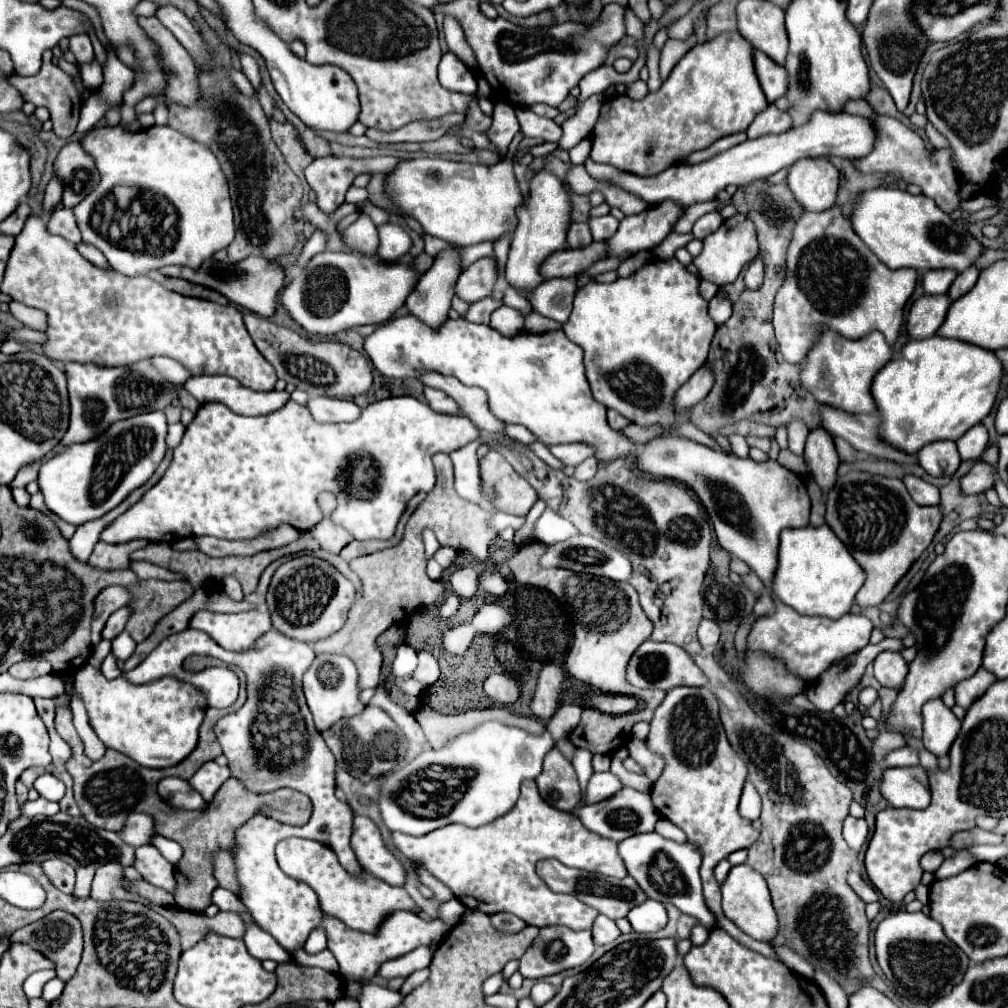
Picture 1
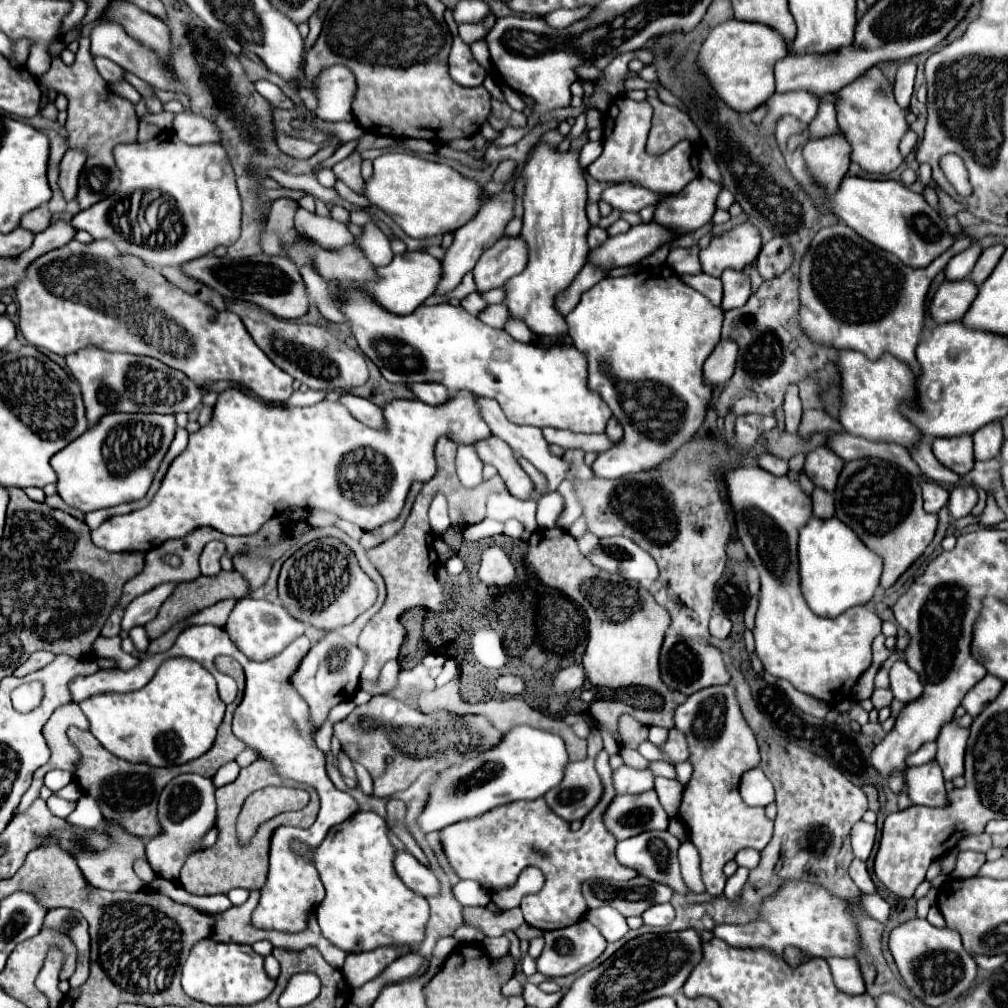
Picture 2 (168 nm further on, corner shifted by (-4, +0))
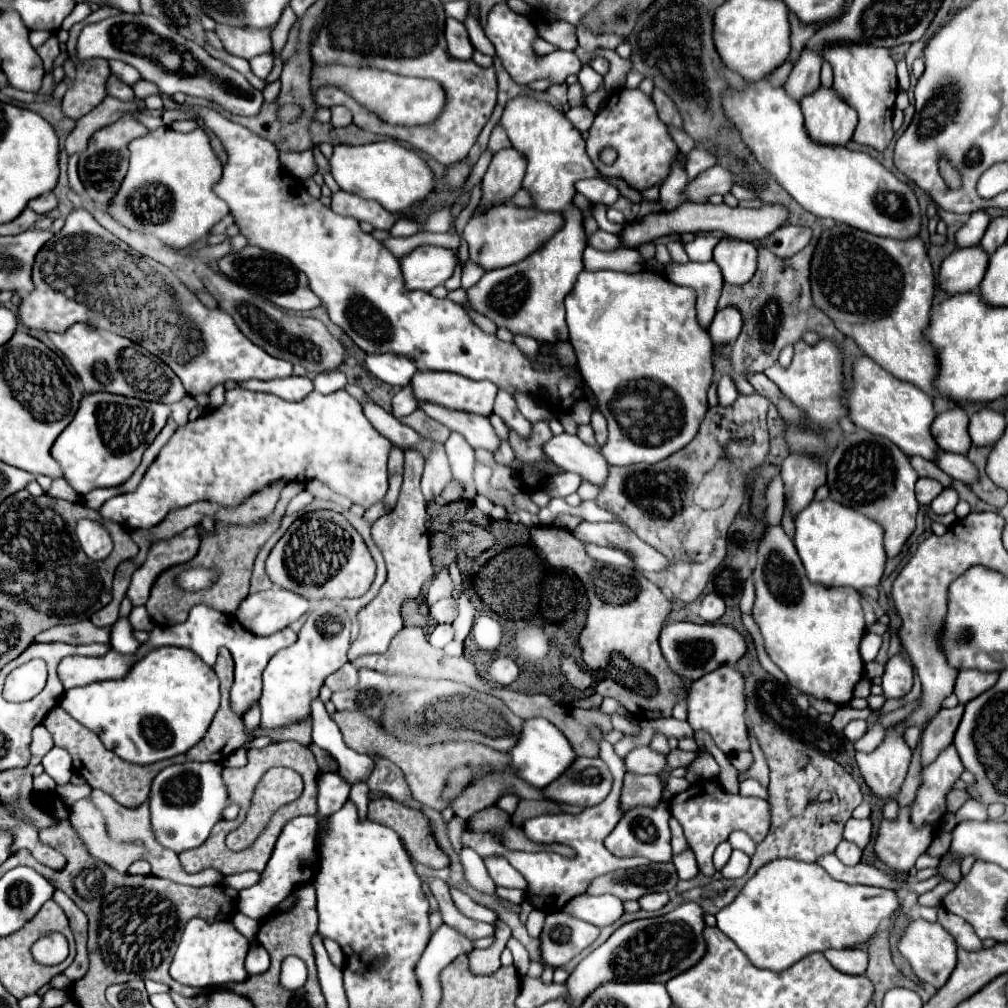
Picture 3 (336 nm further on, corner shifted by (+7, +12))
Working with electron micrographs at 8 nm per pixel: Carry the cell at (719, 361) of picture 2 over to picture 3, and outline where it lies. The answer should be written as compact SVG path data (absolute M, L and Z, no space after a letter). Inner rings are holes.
M724 307L716 313L708 333L716 347L732 343L742 329L742 313L736 307Z

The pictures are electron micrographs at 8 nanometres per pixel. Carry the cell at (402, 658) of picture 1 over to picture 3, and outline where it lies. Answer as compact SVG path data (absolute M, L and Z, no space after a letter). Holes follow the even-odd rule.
M453 623L439 624L430 634L428 641L435 647L443 648L454 639L455 630L456 628L454 628Z

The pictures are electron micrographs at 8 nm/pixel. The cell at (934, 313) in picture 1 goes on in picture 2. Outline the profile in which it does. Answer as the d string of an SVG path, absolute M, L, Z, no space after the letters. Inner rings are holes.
M945 281L935 291L931 303L929 303L929 315L935 323L953 323L963 317L963 313L969 309L977 295L977 287L969 281Z

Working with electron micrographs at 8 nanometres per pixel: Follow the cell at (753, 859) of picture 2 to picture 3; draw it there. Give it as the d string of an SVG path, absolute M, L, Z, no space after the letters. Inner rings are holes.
M744 831L732 833L728 841L730 841L732 849L738 849L738 851L742 851L742 853L746 853L746 855L752 855L752 853L756 851L756 843L754 843Z

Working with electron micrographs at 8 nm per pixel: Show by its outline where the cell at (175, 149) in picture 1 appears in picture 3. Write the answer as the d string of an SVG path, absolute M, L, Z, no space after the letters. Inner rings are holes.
M162 127L150 131L146 137L134 139L128 149L130 169L118 195L112 201L112 207L108 209L108 213L128 229L152 233L168 247L184 249L190 243L206 237L210 229L224 215L228 215L228 205L214 193L214 185L222 177L222 163L212 151L210 139L202 127L192 133L178 133L170 127ZM146 185L156 185L156 191L160 191L156 193L156 209L148 209L152 213L150 221L142 221L134 213L124 213L132 195Z

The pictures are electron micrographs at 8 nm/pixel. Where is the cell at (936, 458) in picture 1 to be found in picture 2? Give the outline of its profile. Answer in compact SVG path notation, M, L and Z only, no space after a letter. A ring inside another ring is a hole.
M961 435L953 439L933 439L933 453L941 465L959 473L961 477L969 473L975 465L971 435Z

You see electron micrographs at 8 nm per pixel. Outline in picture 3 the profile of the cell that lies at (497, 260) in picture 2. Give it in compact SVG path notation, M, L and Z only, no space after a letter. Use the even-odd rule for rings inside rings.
M502 203L488 209L480 217L472 217L464 227L464 241L470 249L470 259L480 263L486 271L508 267L524 261L534 251L542 249L544 243L564 225L562 213L546 213L538 209L524 209L512 203Z

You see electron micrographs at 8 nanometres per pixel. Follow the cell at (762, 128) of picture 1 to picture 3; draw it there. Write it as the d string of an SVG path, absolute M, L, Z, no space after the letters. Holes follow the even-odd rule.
M804 49L800 61L794 65L790 77L786 79L786 91L800 101L804 95L810 95L816 87L820 87L820 67L822 57L814 49Z

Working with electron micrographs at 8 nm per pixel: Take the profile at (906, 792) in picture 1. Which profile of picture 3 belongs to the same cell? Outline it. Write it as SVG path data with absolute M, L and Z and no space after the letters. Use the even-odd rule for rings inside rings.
M956 705L954 709L940 709L936 717L928 723L922 735L922 765L932 763L942 749L952 745L962 713L964 705Z

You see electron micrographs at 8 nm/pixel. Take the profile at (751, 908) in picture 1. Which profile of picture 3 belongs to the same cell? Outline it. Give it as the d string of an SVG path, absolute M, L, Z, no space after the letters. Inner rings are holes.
M734 851L730 861L724 865L722 869L722 875L726 879L738 879L738 877L744 877L744 873L748 871L748 865L750 865L750 857L740 853L740 851Z

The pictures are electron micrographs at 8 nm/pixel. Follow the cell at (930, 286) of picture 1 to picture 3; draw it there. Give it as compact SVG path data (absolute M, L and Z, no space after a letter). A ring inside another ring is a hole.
M976 211L970 215L968 223L956 233L956 243L958 247L972 247L972 245L978 245L982 235L986 233L986 227L990 223L990 215L986 211Z

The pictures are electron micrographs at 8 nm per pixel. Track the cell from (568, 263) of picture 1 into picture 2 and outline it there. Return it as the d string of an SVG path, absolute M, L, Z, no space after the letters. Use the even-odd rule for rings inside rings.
M639 223L627 233L609 237L597 249L591 249L587 263L593 263L601 269L627 267L639 263L643 257L651 255L657 247L673 241L675 235L657 223Z

